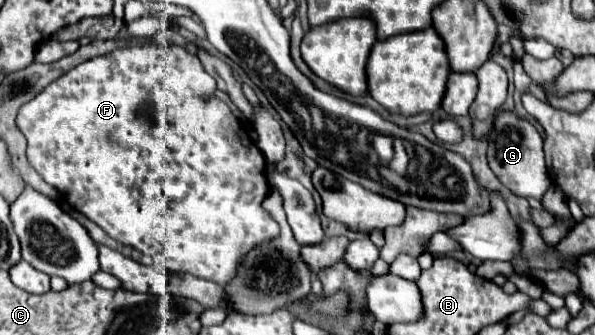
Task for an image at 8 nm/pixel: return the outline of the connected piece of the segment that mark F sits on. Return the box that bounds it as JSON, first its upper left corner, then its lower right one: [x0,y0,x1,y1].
[16,46,278,284]

